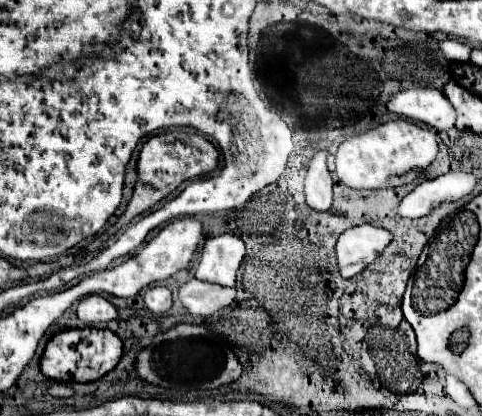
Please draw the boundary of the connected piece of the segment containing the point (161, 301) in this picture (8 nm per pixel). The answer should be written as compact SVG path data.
M154 286L154 288L150 288L144 294L144 304L156 316L168 312L172 308L172 292L170 292L170 288L166 288L166 286Z

